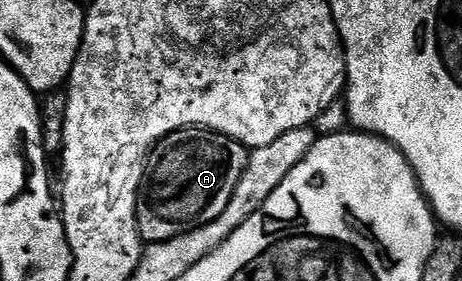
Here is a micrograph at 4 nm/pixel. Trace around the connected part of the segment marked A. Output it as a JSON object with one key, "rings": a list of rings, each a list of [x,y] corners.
{"rings":[[[178,129],[168,137],[162,137],[147,156],[147,168],[143,171],[143,182],[139,185],[135,208],[139,236],[147,243],[168,241],[177,235],[185,235],[185,231],[213,223],[213,219],[217,219],[217,215],[229,207],[229,199],[233,199],[237,183],[241,183],[241,175],[247,169],[248,152],[247,146],[237,143],[237,139],[229,139],[229,135],[214,133],[212,129]]]}

